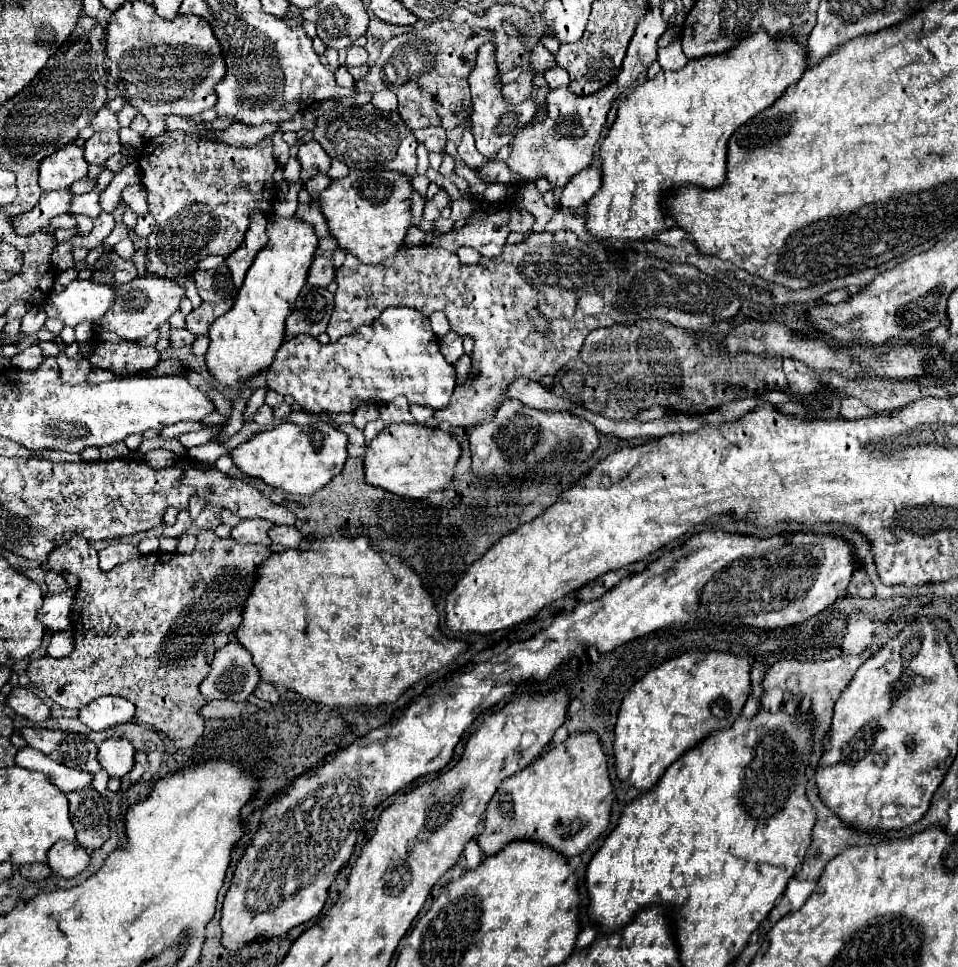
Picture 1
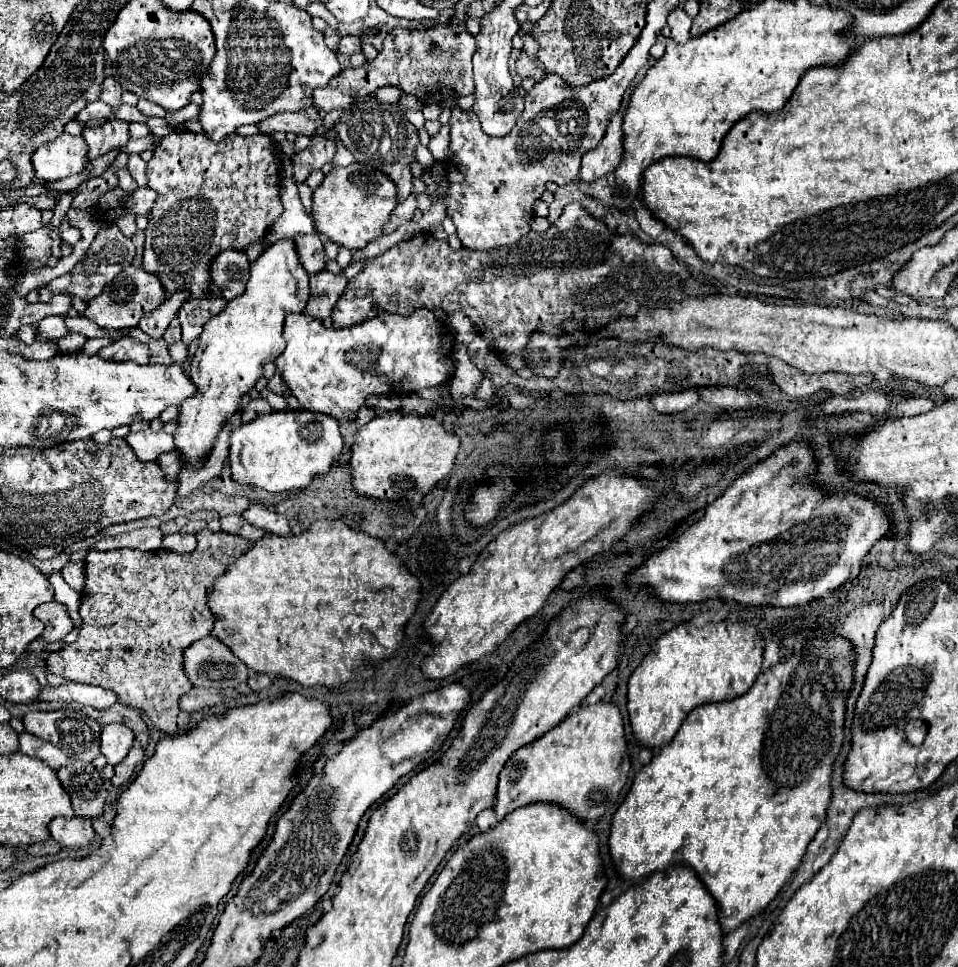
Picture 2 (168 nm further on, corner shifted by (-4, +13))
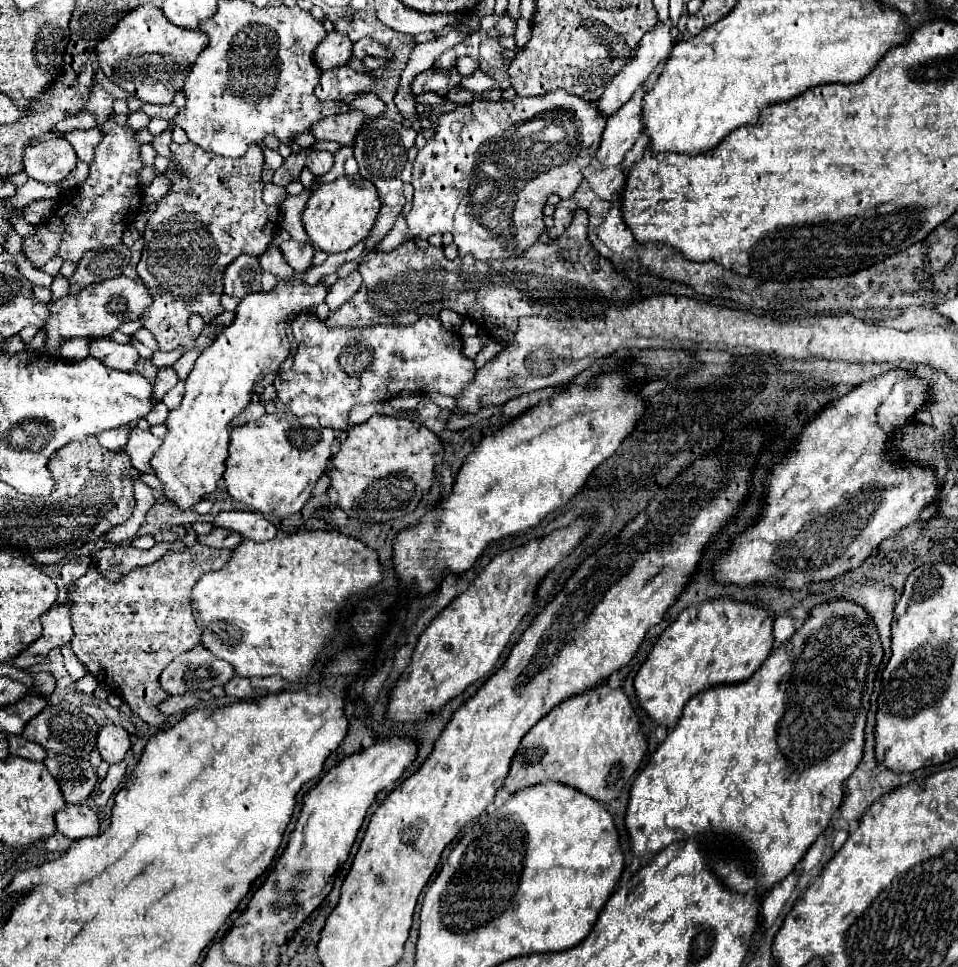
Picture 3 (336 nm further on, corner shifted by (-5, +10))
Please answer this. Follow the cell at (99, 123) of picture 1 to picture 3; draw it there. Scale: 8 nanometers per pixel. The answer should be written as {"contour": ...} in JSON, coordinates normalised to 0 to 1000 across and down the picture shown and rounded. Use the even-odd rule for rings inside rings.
{"contour":[[[82,116],[78,120],[72,120],[64,126],[57,128],[55,137],[76,137],[76,134],[93,134],[93,132],[99,132],[101,126],[99,126],[99,120],[95,116]]]}

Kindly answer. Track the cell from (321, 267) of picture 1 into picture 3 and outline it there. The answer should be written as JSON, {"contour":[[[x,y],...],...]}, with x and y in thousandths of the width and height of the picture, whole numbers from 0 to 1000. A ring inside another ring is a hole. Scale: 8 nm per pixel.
{"contour":[[[300,248],[295,252],[291,252],[291,259],[295,263],[295,267],[300,269],[300,273],[310,281],[318,281],[323,275],[325,275],[325,269],[327,269],[327,254],[323,250],[314,252],[314,250],[308,250],[308,248]]]}

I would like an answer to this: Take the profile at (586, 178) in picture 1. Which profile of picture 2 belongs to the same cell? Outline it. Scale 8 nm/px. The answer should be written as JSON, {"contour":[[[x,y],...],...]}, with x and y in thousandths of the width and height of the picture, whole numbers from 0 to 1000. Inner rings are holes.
{"contour":[[[641,119],[630,144],[626,146],[626,150],[614,158],[610,158],[608,162],[608,171],[605,171],[605,187],[610,189],[620,189],[622,185],[639,179],[647,164],[649,164],[649,119]]]}

